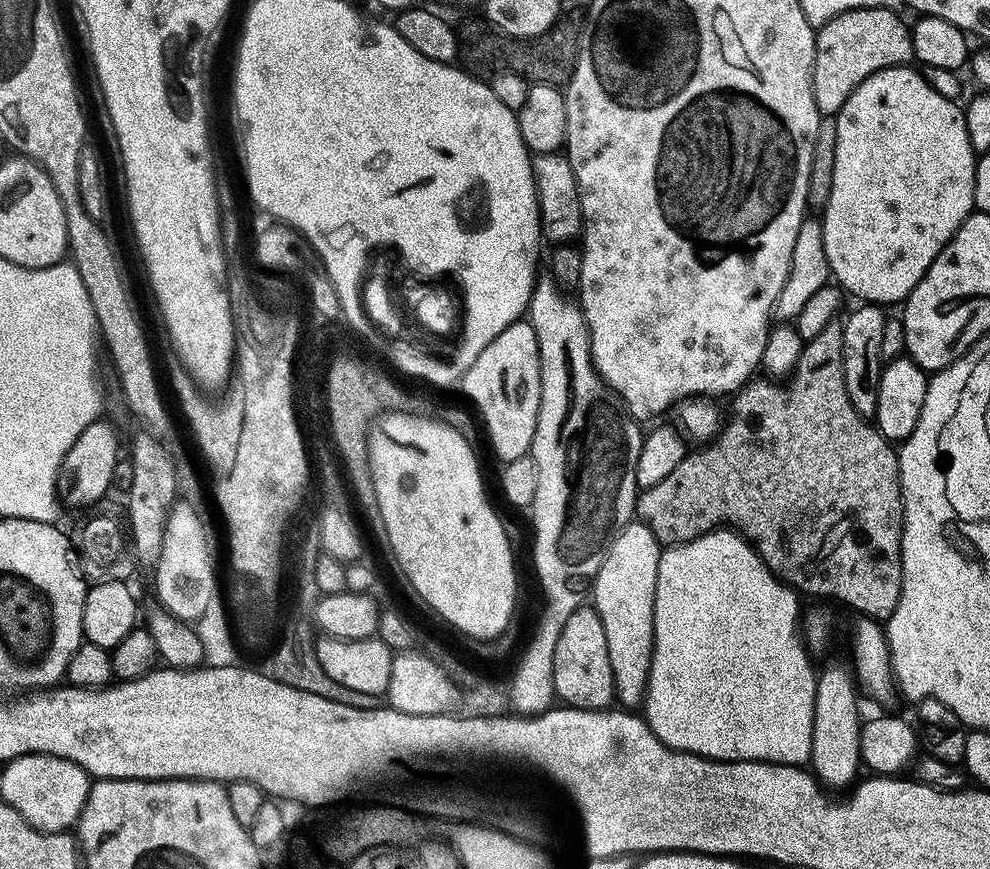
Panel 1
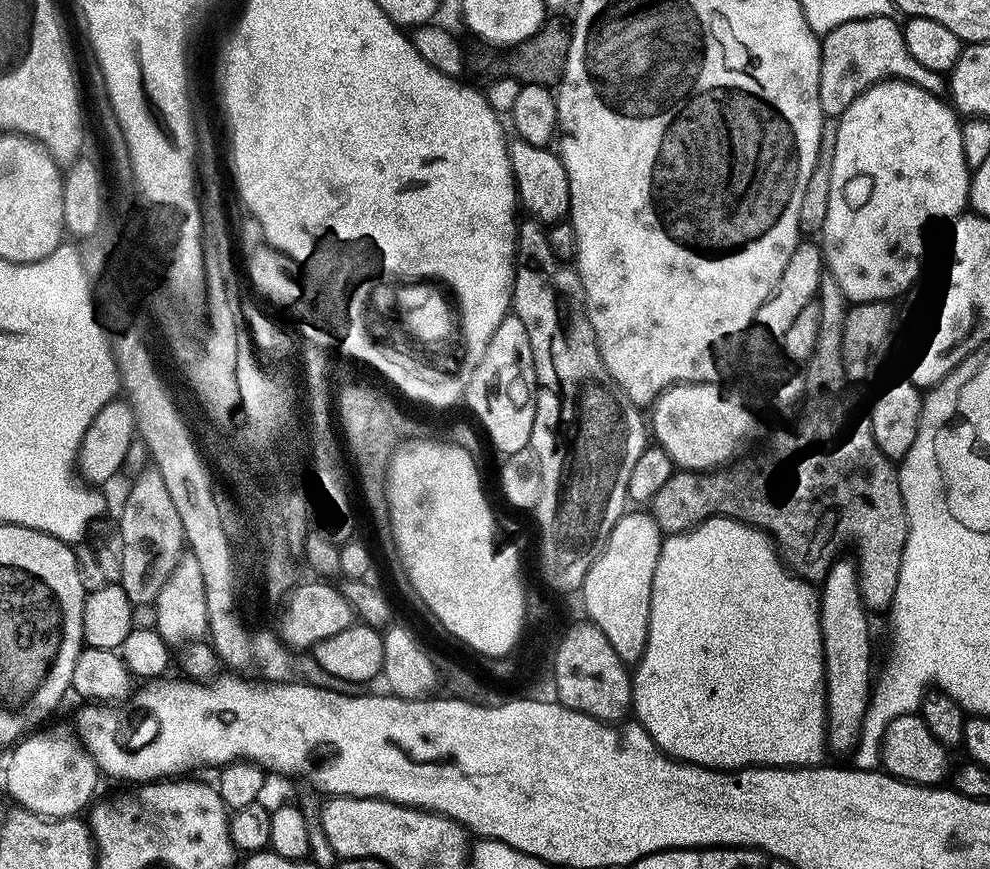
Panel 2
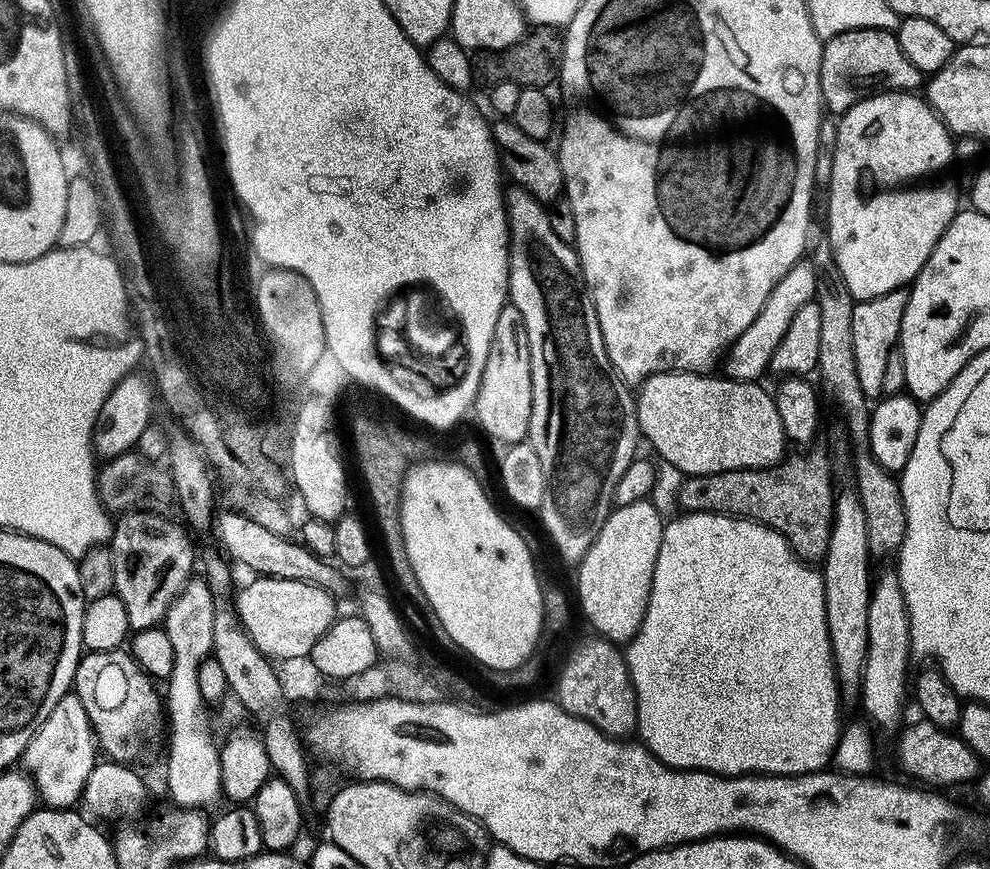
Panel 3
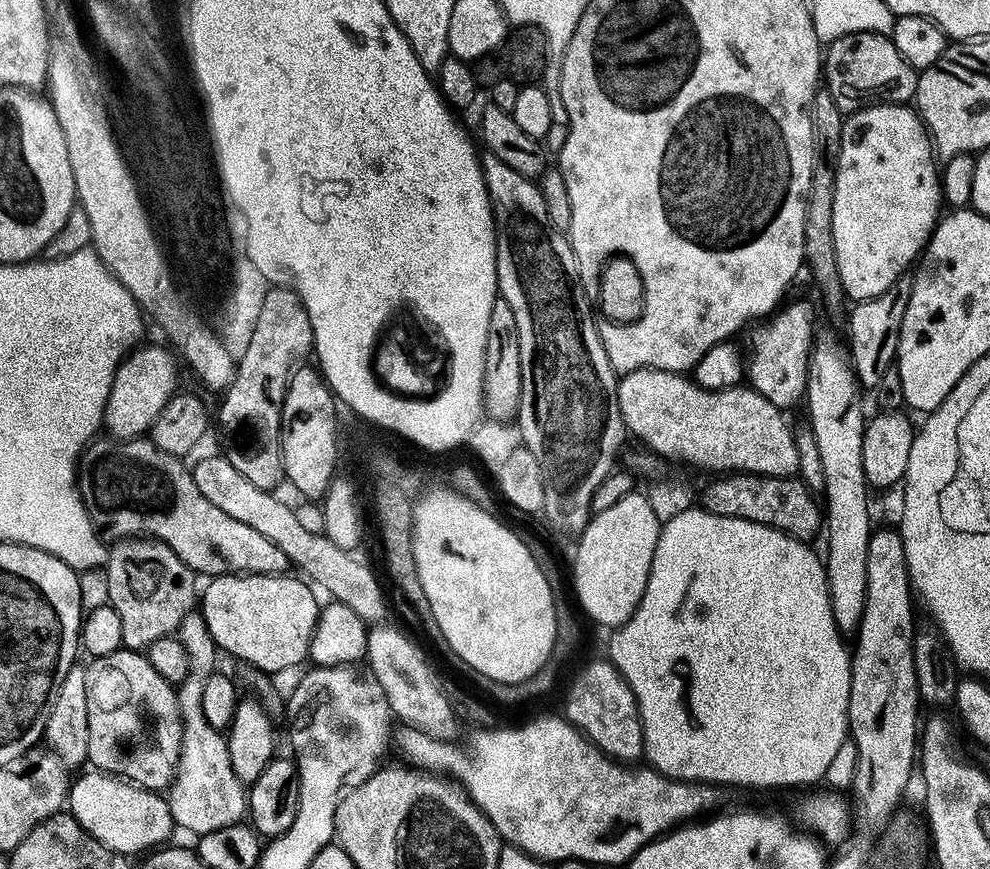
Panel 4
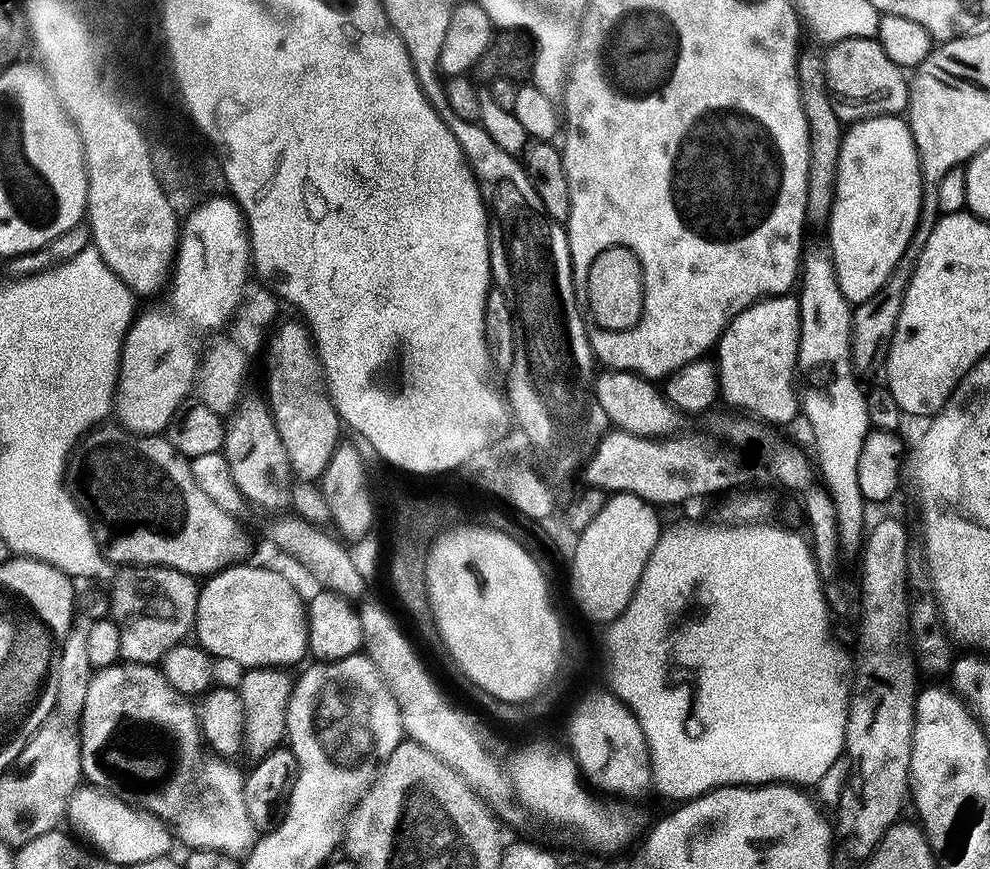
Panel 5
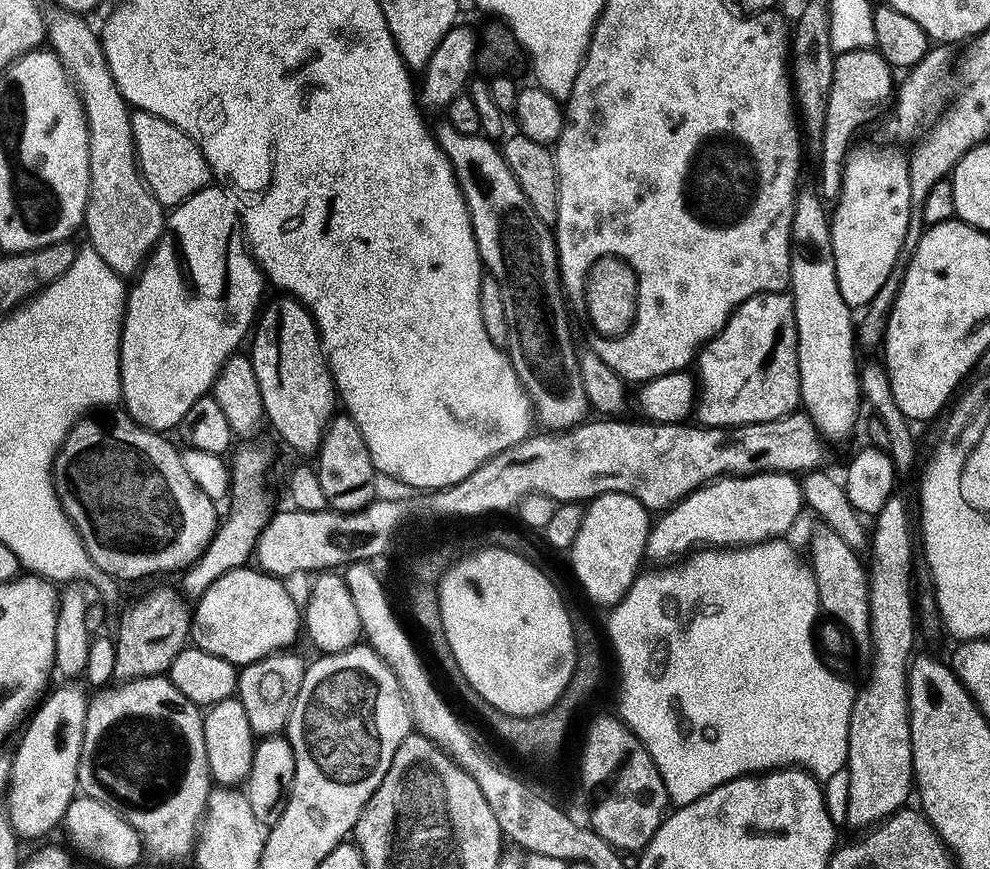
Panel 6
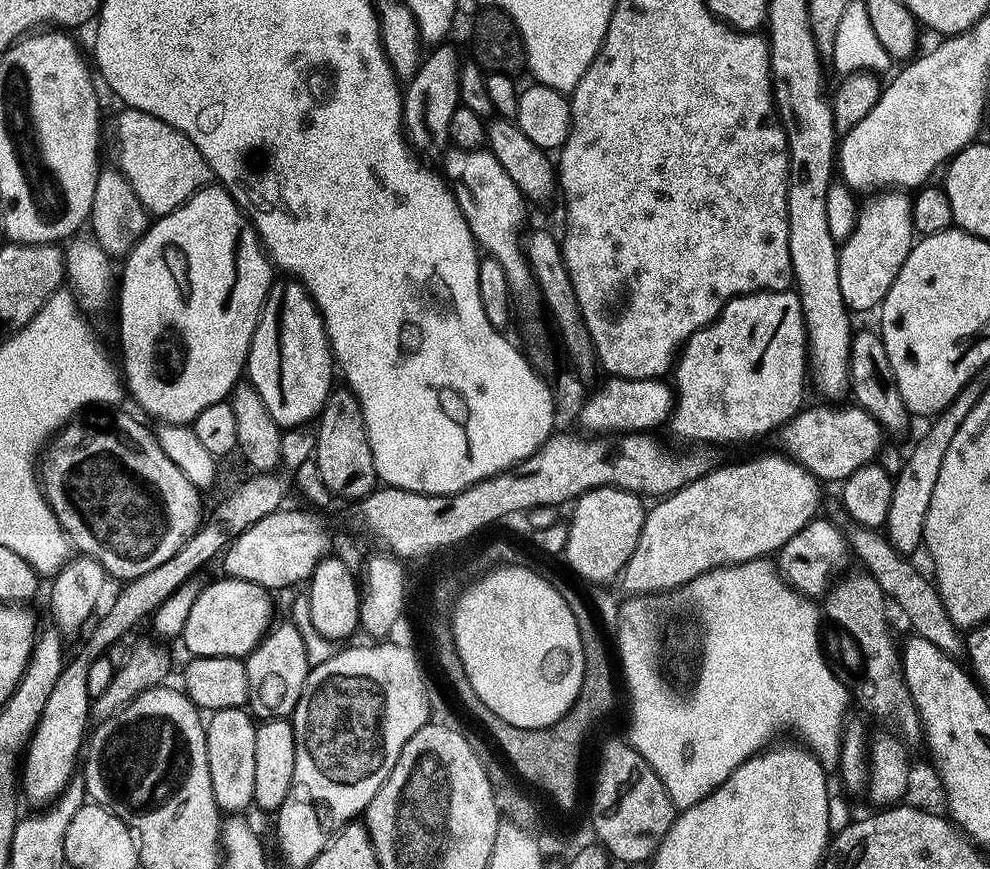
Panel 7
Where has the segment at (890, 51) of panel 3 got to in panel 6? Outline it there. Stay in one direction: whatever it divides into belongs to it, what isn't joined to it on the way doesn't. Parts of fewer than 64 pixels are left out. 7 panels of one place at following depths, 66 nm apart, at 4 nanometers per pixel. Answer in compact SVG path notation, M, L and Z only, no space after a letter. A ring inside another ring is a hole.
M875 47L859 48L857 52L842 52L837 55L834 62L834 82L830 82L826 122L822 133L824 145L820 148L820 185L818 185L818 191L825 201L835 202L840 199L842 178L844 177L844 159L849 154L850 145L853 143L852 135L855 134L856 128L862 127L867 120L874 119L887 104L889 107L894 96L892 75L894 75L892 65L886 62L884 55Z

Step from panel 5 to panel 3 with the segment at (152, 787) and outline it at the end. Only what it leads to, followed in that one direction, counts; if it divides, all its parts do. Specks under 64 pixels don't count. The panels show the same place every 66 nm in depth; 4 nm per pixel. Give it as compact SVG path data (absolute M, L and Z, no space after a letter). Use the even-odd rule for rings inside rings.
M85 651L81 655L76 667L74 695L82 702L82 706L86 706L99 751L109 761L132 766L136 764L135 760L143 758L148 740L136 735L140 728L162 716L162 696L160 692L156 693L155 687L157 685L152 677L140 669L131 651Z

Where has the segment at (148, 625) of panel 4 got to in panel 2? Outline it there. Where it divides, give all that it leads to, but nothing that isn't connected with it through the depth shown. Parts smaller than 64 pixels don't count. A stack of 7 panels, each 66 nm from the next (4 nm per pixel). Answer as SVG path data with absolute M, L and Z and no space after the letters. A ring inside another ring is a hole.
M147 470L139 479L133 479L130 486L132 489L120 508L118 539L122 570L118 583L124 588L126 598L130 598L133 606L152 606L185 551L186 541L178 510L174 510L170 490L166 490L166 482L162 482L160 472Z

